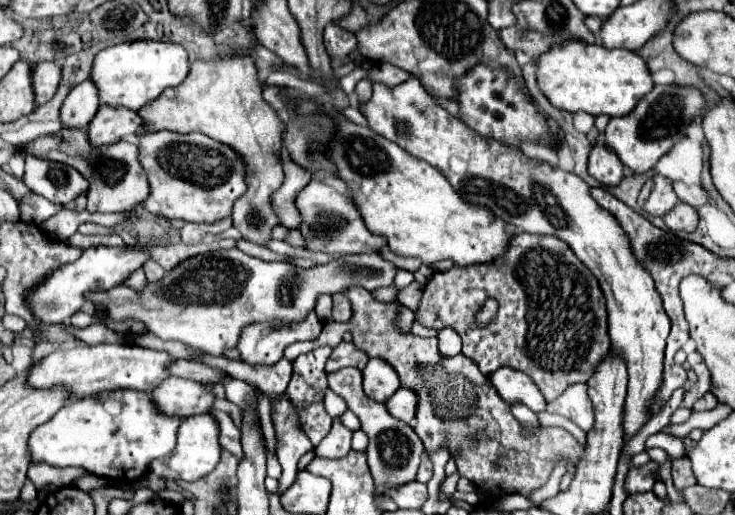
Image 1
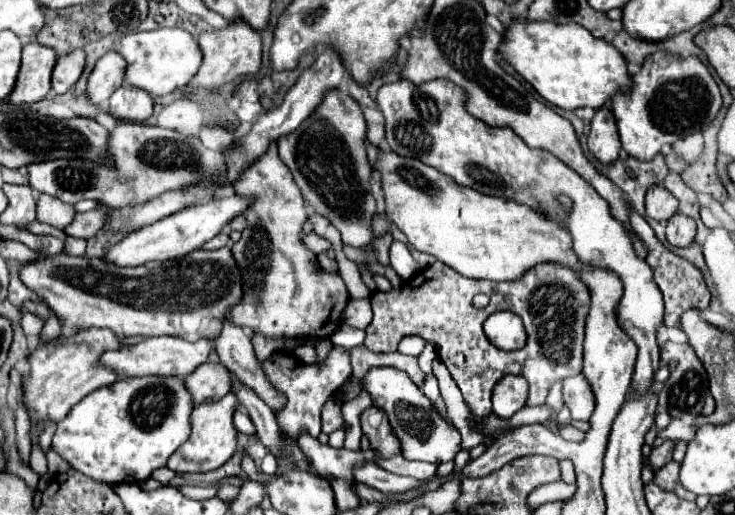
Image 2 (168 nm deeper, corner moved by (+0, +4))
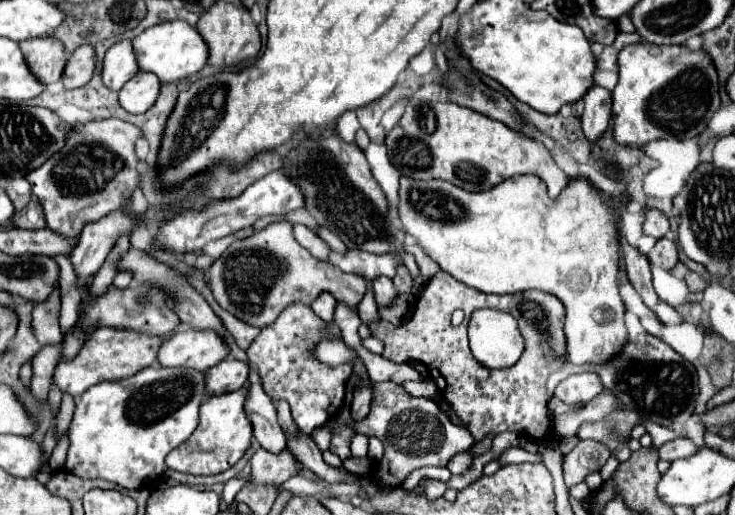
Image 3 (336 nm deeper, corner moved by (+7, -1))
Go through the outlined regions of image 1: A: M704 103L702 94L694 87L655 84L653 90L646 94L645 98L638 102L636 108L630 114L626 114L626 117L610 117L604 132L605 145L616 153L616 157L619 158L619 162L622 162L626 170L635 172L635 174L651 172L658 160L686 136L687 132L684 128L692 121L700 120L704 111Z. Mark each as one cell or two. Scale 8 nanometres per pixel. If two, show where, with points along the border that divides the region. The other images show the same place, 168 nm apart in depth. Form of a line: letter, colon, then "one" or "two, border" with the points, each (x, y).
A: one

